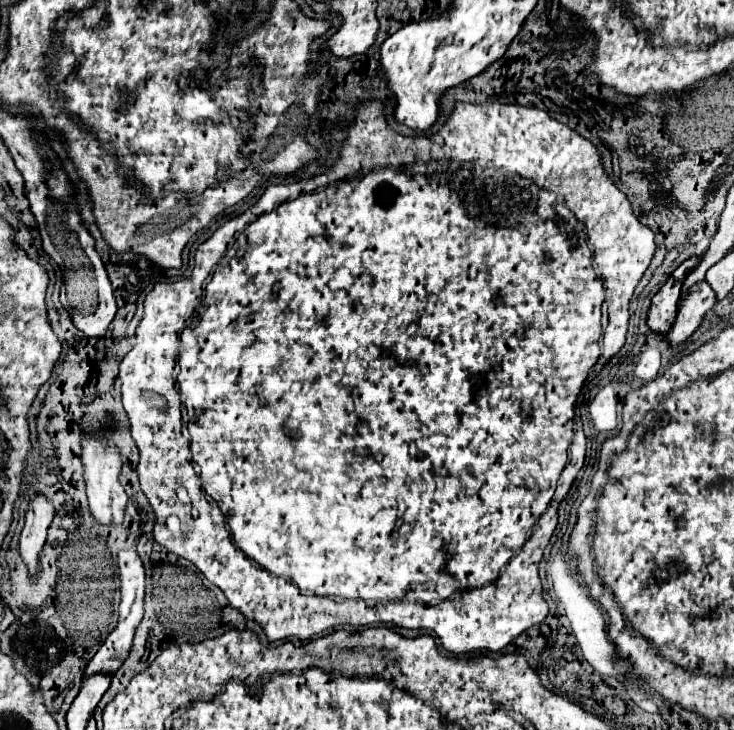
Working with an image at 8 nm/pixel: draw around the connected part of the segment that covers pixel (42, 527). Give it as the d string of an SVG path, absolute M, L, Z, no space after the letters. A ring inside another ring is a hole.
M37 494L27 506L25 526L21 532L19 546L21 546L21 556L23 556L25 564L29 566L31 574L35 574L39 570L39 554L43 550L43 544L47 538L47 528L53 520L53 514L55 514L53 504L41 494Z

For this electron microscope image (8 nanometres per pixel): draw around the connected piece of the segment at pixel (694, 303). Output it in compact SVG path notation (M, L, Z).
M699 282L681 298L679 308L677 308L677 318L675 324L667 336L667 342L671 348L687 342L693 332L701 326L705 314L713 308L715 304L715 294L711 292L711 286L707 282Z

